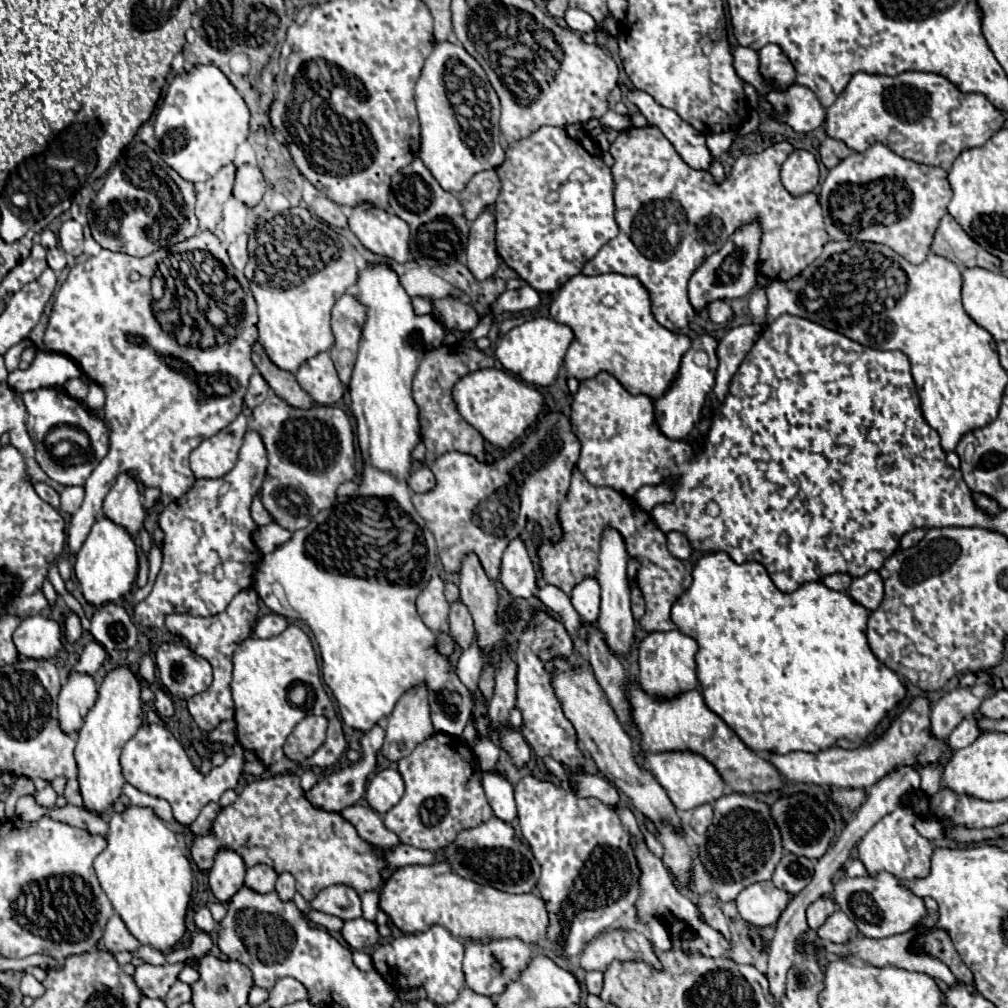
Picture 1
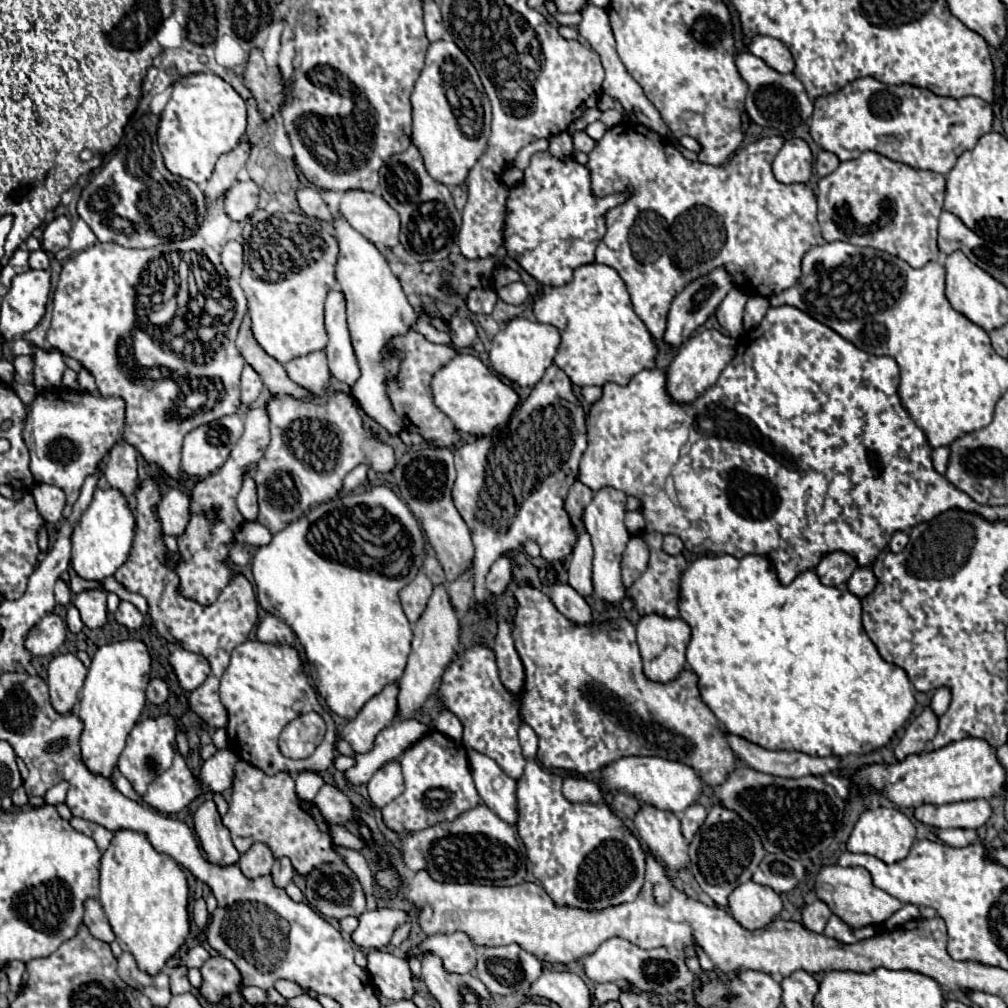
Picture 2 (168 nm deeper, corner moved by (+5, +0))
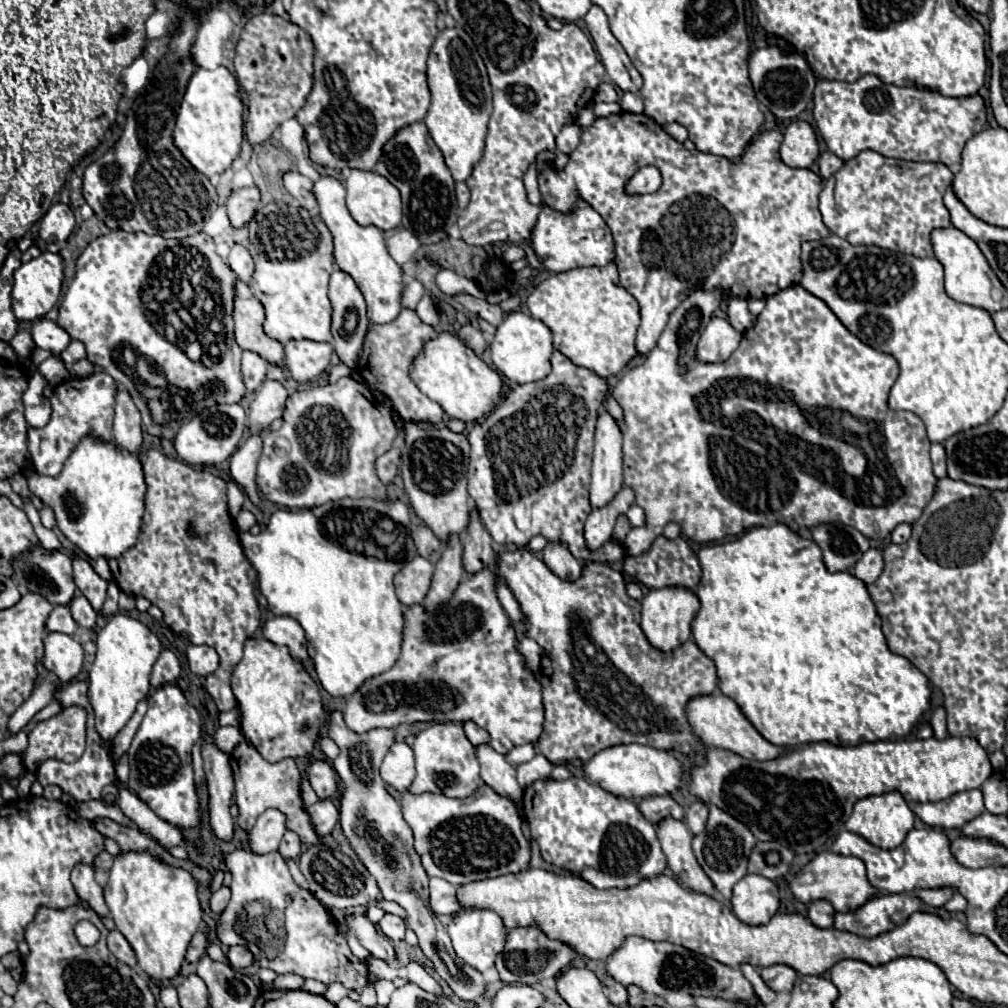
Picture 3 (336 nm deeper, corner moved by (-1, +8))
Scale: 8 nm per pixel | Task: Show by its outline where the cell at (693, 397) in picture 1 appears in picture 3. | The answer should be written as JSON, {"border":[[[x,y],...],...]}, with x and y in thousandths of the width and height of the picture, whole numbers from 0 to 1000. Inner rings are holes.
{"border":[[[705,315],[691,339],[691,357],[693,359],[719,359],[733,343],[735,329],[731,329],[721,317]]]}

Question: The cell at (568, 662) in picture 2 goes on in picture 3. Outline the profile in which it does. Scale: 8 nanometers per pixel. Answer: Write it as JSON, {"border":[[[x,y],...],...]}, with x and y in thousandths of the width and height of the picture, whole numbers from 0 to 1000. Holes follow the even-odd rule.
{"border":[[[519,544],[497,546],[493,554],[493,563],[517,601],[523,623],[521,631],[529,633],[541,647],[531,671],[539,681],[541,700],[541,716],[535,730],[535,744],[547,758],[555,758],[561,754],[582,756],[598,742],[628,736],[654,744],[676,746],[689,760],[699,758],[701,740],[684,720],[680,704],[686,692],[709,688],[709,661],[688,635],[680,637],[664,649],[650,645],[642,637],[634,621],[636,599],[622,591],[616,567],[604,563],[602,560],[586,558],[578,563],[578,569],[572,577],[563,577],[553,573],[537,554],[529,552]]]}

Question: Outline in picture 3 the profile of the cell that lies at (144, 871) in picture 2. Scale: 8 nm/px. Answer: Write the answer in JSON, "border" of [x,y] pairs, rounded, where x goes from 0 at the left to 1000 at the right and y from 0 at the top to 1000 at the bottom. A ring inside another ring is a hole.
{"border":[[[144,843],[144,847],[120,845],[118,849],[114,849],[112,859],[108,863],[108,873],[104,879],[104,895],[114,913],[114,921],[126,931],[126,935],[134,942],[138,952],[136,958],[144,966],[160,974],[174,970],[182,956],[188,933],[191,931],[191,927],[197,923],[199,917],[201,905],[195,891],[193,871],[186,863],[180,863],[178,859],[168,859],[166,855],[160,855],[160,851],[152,851],[148,843]]]}

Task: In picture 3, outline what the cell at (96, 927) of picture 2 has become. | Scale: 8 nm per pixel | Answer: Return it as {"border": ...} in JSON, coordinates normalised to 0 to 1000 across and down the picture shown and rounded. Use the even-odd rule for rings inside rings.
{"border":[[[76,857],[70,865],[70,875],[80,893],[84,893],[100,911],[108,907],[106,897],[102,893],[102,881],[92,871],[92,861],[86,857]]]}

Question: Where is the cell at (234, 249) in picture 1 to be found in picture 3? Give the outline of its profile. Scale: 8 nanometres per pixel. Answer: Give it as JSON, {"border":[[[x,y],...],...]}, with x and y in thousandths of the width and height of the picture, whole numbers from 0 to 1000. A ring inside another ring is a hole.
{"border":[[[233,242],[227,250],[227,264],[229,268],[235,272],[237,278],[245,280],[251,272],[251,258],[249,252],[245,250],[245,246],[241,242]]]}

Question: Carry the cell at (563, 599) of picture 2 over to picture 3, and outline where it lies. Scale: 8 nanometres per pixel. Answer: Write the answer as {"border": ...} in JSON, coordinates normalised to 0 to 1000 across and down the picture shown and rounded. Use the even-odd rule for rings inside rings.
{"border":[[[543,540],[539,546],[539,558],[545,562],[549,569],[561,575],[576,573],[576,560],[566,552],[566,548],[559,540]]]}

